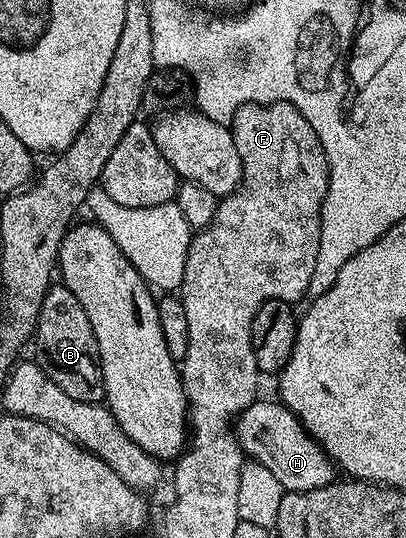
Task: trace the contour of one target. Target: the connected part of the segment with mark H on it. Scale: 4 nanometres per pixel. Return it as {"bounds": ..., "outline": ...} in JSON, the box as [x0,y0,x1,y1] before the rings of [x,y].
{"bounds":[235,401,335,491],"outline":[[[254,401],[242,415],[235,420],[235,434],[241,450],[252,462],[271,469],[271,473],[286,491],[310,491],[326,487],[334,482],[335,464],[329,458],[324,447],[318,445],[306,431],[297,414],[289,410],[284,403],[261,403]]]}

